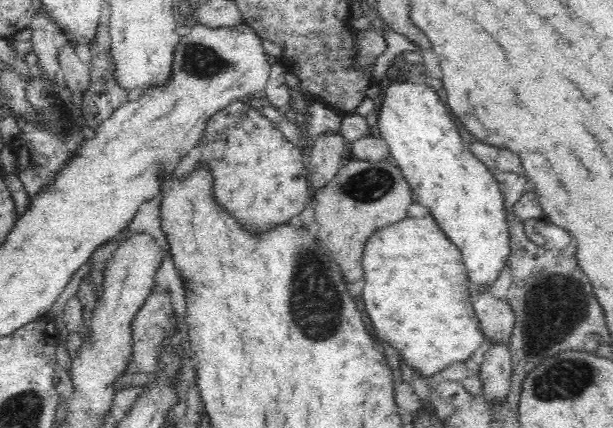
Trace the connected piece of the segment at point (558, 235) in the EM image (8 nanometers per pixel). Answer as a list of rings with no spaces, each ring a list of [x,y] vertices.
[[[545,215],[525,221],[525,233],[535,245],[545,249],[563,249],[570,244],[572,236],[555,226]]]

